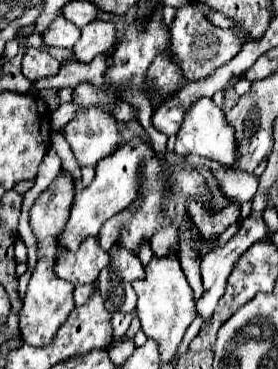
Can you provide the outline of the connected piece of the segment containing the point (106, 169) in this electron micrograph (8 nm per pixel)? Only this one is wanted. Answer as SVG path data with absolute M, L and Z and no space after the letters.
M134 138L126 144L122 144L114 154L100 160L100 164L96 168L96 176L90 182L90 186L78 190L74 196L74 202L70 208L70 218L58 238L58 246L64 250L70 250L70 252L76 252L88 236L96 236L100 232L100 228L106 220L110 220L114 214L128 208L132 204L132 200L138 196L140 164L152 156L154 156L154 150L148 144L144 144L140 138Z

